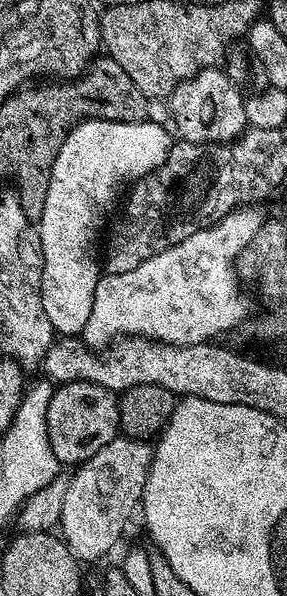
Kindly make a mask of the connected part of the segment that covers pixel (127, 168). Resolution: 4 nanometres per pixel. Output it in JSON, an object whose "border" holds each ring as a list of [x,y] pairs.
{"border":[[[91,118],[71,128],[74,129],[67,134],[66,141],[59,148],[57,145],[53,153],[48,194],[40,201],[42,221],[39,219],[36,224],[44,258],[44,310],[55,333],[62,338],[77,337],[88,322],[88,314],[92,314],[92,298],[100,275],[100,252],[90,240],[97,238],[118,191],[160,167],[164,158],[168,158],[172,143],[171,129],[149,118],[141,122]]]}

